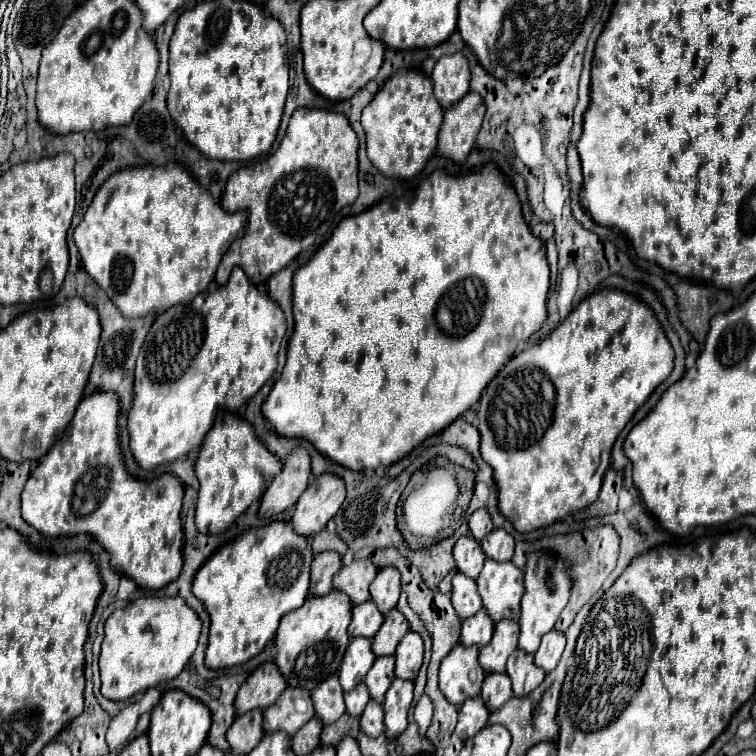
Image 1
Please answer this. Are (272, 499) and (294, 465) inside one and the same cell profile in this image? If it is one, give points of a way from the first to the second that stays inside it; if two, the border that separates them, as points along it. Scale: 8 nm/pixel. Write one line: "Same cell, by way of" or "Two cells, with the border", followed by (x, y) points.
Same cell, by way of (288, 484)

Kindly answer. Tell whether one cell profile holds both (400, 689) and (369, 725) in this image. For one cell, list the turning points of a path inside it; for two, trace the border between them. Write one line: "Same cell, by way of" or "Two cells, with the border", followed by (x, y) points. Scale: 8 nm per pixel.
Two cells, with the border (382, 703), (384, 708), (385, 721), (384, 732)

